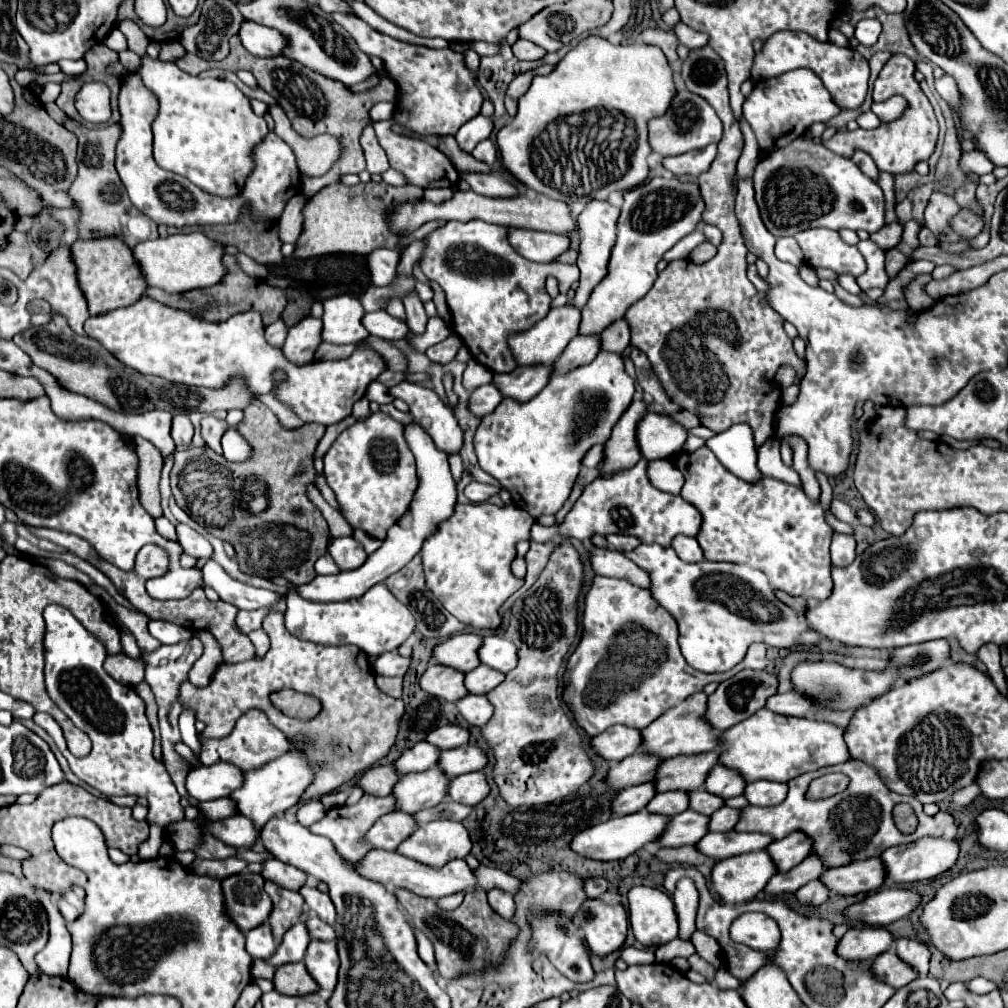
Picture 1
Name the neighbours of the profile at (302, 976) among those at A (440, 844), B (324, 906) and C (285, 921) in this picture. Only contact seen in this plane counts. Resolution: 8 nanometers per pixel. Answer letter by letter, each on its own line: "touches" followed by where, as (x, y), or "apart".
A: apart
B: apart
C: apart

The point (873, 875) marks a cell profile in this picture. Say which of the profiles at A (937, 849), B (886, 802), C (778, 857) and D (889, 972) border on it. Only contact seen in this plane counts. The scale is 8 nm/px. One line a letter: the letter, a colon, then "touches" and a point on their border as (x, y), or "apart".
A: touches (883, 867)
B: touches (852, 862)
C: apart
D: apart

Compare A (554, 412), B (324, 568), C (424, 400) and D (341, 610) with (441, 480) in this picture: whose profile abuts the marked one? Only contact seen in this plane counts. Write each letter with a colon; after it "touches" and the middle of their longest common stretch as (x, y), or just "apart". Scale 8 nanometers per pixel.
A: apart
B: touches (328, 574)
C: touches (430, 438)
D: touches (334, 601)

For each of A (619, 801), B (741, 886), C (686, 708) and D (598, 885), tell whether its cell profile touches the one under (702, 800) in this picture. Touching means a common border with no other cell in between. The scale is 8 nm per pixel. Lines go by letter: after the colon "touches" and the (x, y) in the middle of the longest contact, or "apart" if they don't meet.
A: apart
B: apart
C: apart
D: apart

